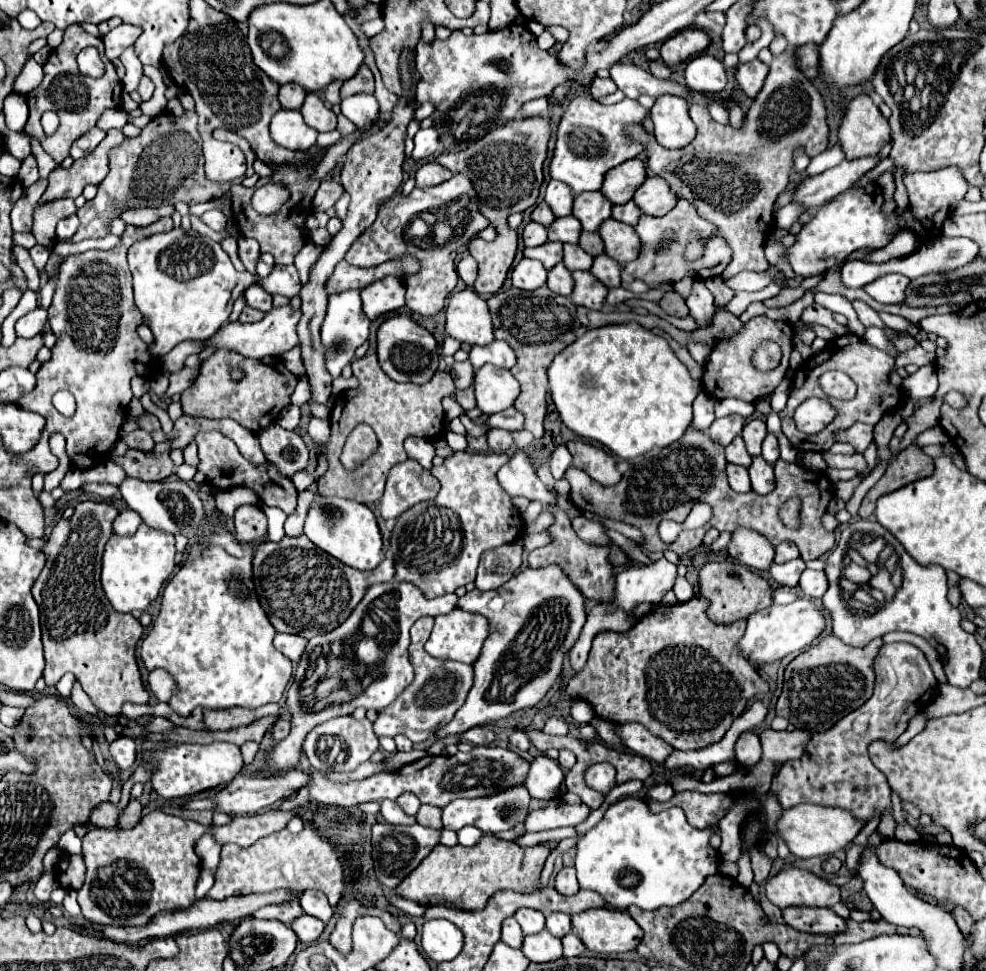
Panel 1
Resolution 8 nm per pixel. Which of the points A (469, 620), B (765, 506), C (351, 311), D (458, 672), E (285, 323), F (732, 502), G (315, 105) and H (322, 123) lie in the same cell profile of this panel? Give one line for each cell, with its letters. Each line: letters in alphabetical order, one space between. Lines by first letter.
A
B F
C
D
E
G H

